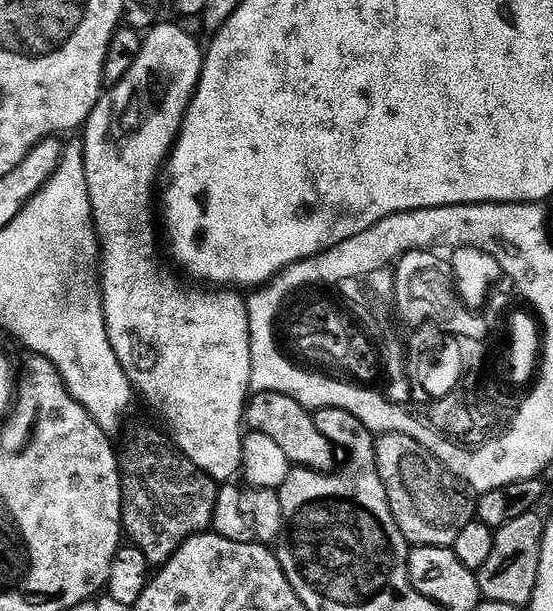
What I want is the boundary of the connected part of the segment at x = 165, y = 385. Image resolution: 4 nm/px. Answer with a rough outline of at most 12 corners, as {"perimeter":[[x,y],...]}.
{"perimeter":[[180,26],[83,127],[118,364],[218,484],[242,470],[248,302],[160,263],[152,189],[205,51]]}

